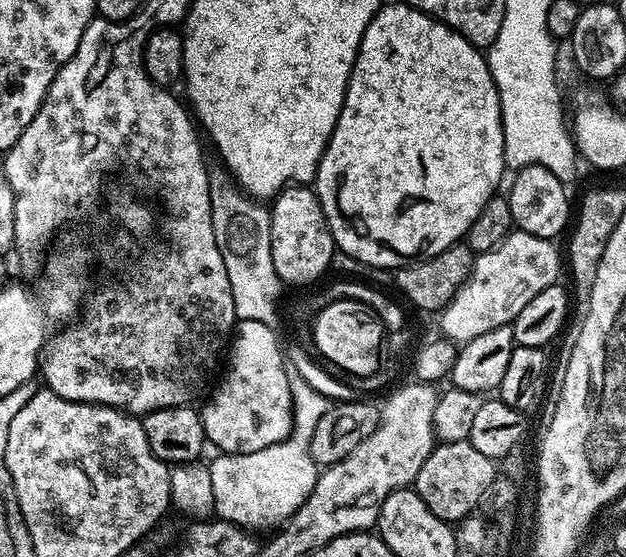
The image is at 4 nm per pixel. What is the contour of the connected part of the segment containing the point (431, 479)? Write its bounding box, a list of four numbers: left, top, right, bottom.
[414,442,498,525]

